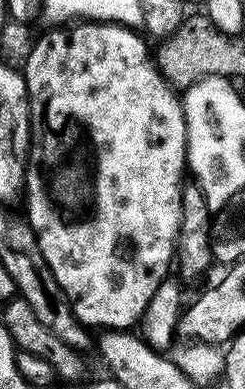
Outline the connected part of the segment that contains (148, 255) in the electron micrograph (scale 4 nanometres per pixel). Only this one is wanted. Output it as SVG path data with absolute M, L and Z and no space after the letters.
M77 20L75 23L65 24L63 27L49 28L49 33L44 33L32 45L32 50L28 53L28 58L22 64L22 72L26 79L26 87L28 88L28 106L30 106L30 115L32 116L32 147L28 150L28 173L24 177L24 193L28 197L28 214L26 220L28 226L36 233L36 242L42 251L42 255L46 259L46 263L50 267L50 271L54 271L54 279L58 279L58 283L62 287L62 291L68 297L68 302L72 304L74 315L80 321L81 325L92 331L128 331L139 322L141 315L146 311L147 304L150 299L154 299L154 291L158 291L158 287L169 276L170 266L176 257L177 241L179 239L180 224L183 217L183 191L186 186L186 162L188 159L188 143L187 143L187 123L184 118L183 103L181 94L173 88L160 73L160 66L154 60L153 50L148 50L148 45L139 37L135 28L129 28L126 25L116 24L110 21L91 21Z

